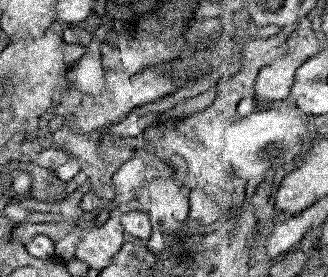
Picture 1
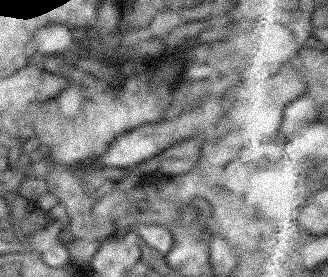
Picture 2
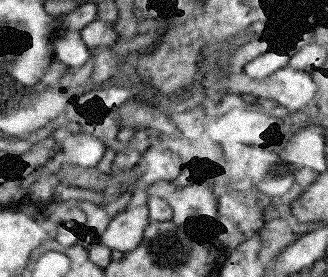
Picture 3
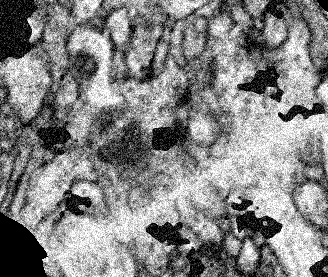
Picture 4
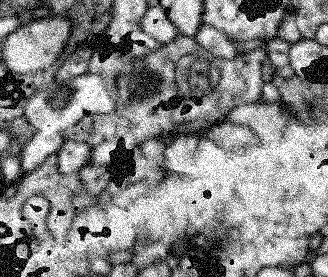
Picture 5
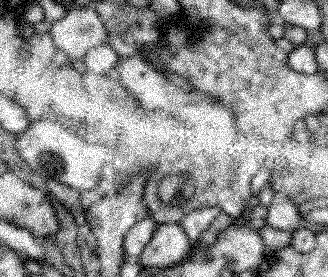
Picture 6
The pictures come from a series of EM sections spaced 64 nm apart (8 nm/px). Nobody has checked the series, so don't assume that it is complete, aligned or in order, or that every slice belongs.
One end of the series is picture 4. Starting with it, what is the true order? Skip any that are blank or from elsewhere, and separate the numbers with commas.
4, 5, 6, 2, 1, 3

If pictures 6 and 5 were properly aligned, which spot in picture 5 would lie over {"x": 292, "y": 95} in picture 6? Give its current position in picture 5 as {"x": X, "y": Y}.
{"x": 298, "y": 174}

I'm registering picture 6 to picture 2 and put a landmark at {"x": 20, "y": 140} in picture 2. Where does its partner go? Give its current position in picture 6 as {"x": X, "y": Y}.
{"x": 322, "y": 115}

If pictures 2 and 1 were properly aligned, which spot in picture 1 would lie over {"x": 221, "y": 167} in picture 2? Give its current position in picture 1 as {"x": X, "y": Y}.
{"x": 235, "y": 104}

